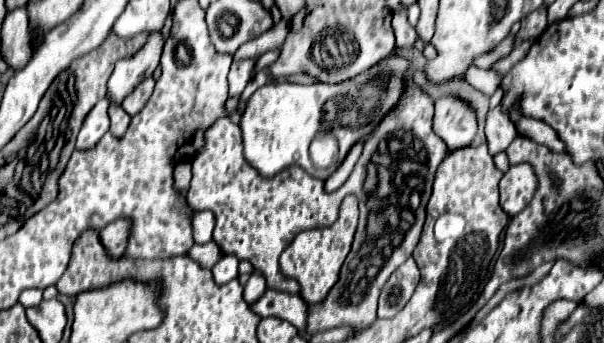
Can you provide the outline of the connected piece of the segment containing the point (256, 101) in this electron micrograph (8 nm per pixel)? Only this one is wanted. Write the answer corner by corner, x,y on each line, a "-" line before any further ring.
389,56
385,60
381,60
379,64
375,64
373,68
369,68
367,72
361,72
359,76
339,82
339,84
293,84
293,82
267,82
265,86
261,86
249,100
245,106
245,112
241,116
241,132
243,132
243,150
245,150
245,158
249,160
251,166
257,168
257,172
265,178
271,178
275,174
279,174
283,168
297,164
301,168
307,168
309,174
315,176
315,166
309,158
309,146
313,142
313,136
321,130
331,132
337,138
339,144
339,152
337,152
337,164
345,158
345,154
349,152
349,148
361,140
361,116
369,118
381,118
387,110
391,110
391,106
395,106
395,102
401,98
403,94
403,76
409,76
409,62
401,56

